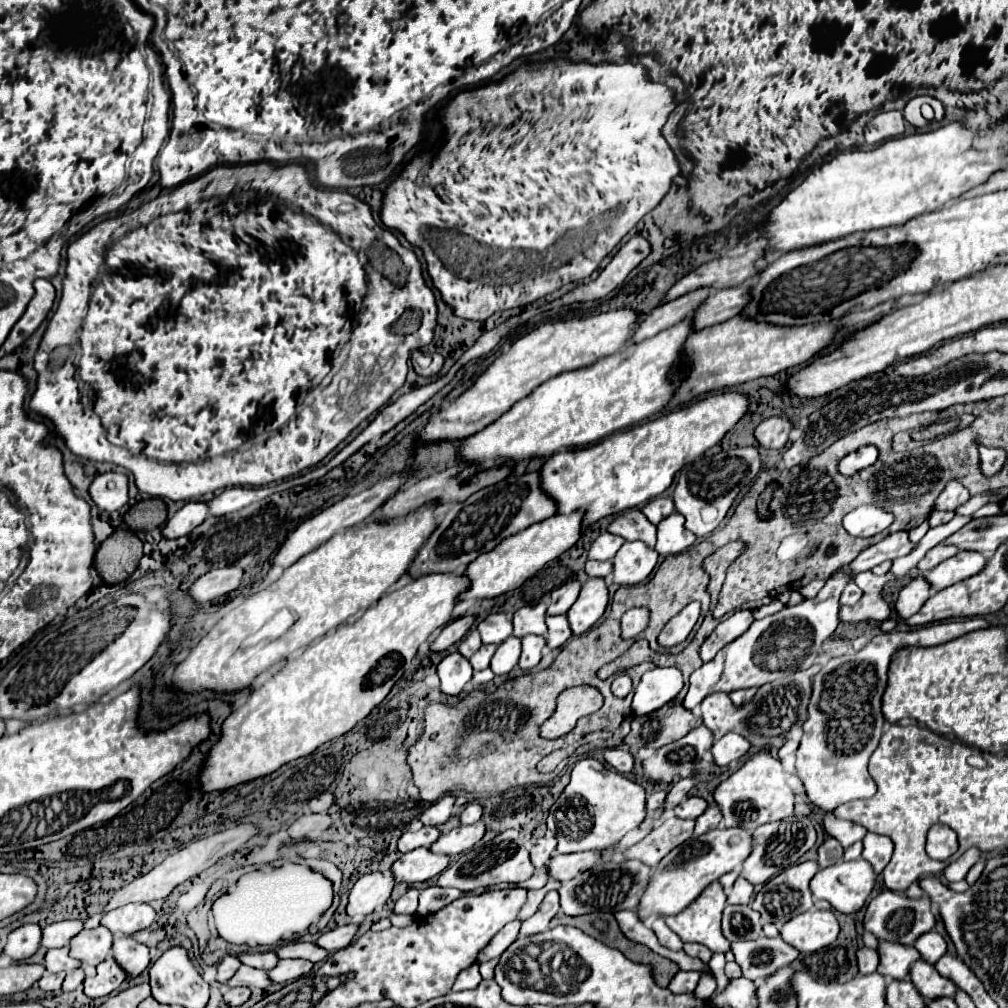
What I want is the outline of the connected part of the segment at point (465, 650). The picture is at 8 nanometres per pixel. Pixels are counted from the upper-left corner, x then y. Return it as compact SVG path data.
M472 629L472 631L458 643L458 653L460 653L462 657L470 659L470 657L474 655L474 651L480 649L480 645L482 645L480 633L478 633L478 629Z

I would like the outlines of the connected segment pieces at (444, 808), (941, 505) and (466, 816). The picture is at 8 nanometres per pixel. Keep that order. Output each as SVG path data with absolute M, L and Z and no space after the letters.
M442 797L420 815L420 821L424 825L440 825L452 815L452 811L454 811L452 805L454 805L454 797Z
M950 483L946 485L946 489L940 493L940 497L936 499L936 509L940 511L956 511L960 505L964 505L970 499L970 493L966 487L962 487L960 483Z
M474 801L474 803L466 805L466 809L462 811L462 815L460 815L460 823L462 823L462 825L472 825L472 823L480 821L480 817L482 817L482 807Z

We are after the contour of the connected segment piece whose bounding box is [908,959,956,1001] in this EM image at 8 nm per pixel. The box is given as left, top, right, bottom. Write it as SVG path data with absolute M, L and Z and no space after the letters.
M918 959L912 967L910 967L910 981L914 983L914 987L918 989L918 993L926 999L932 1001L934 997L952 997L956 993L956 985L952 981L948 981L946 977L942 977L932 965L926 965L926 961Z

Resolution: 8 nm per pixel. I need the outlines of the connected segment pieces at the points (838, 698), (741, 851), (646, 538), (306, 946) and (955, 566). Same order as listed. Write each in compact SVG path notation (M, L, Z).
M974 617L964 621L932 623L912 631L880 633L862 651L850 651L842 657L834 657L834 661L828 661L814 677L808 719L804 723L804 735L796 751L796 773L806 787L810 803L822 811L834 811L842 803L868 799L876 793L876 783L868 775L868 759L876 751L882 737L884 717L880 711L880 697L886 687L886 671L894 651L910 645L940 645L964 633L986 629L988 625L990 623L986 619Z
M714 829L714 831L708 831L700 837L692 837L690 841L686 841L678 849L672 849L668 853L668 857L664 857L656 867L652 867L650 885L646 887L646 891L642 895L642 901L640 901L640 917L648 917L652 913L656 913L656 915L676 915L676 913L680 913L712 881L718 881L724 873L730 873L730 871L734 871L734 867L742 865L750 853L752 853L752 833L746 831L746 829Z
M632 509L632 511L618 515L610 523L608 531L624 537L626 541L636 541L636 539L644 541L650 549L654 549L656 545L656 525L652 525L640 509Z
M290 943L290 945L282 945L276 951L278 959L306 959L312 963L320 963L328 957L328 953L324 949L318 949L318 945L314 943Z
M958 551L956 557L950 557L948 561L932 569L932 573L928 573L926 579L936 591L940 591L948 585L968 579L970 575L980 573L984 565L986 565L986 557L980 551Z

